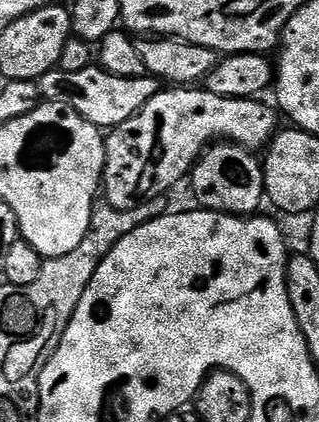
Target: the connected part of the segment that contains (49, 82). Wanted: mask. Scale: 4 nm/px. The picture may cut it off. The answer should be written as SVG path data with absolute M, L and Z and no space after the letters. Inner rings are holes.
M98 64L81 68L81 72L65 72L56 68L45 72L45 76L37 81L46 101L64 101L81 116L85 116L89 124L100 128L114 128L125 124L125 120L137 116L137 112L141 112L141 108L145 108L145 104L149 104L149 100L153 100L153 96L157 96L161 89L158 78L113 76Z

